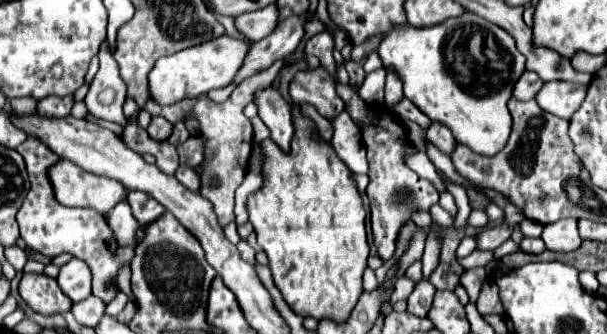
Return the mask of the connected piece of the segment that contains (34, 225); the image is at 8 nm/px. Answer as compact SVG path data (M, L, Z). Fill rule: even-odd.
M26 139L24 145L20 145L16 151L24 157L26 169L30 175L30 191L18 211L18 225L20 225L22 239L26 241L30 249L46 257L56 257L60 253L72 253L74 257L82 259L92 271L92 293L100 297L104 303L110 303L116 297L116 289L106 289L106 281L116 277L118 267L122 263L130 263L134 249L126 249L118 245L104 215L100 215L98 211L72 209L56 201L46 169L58 161L58 155L48 151L44 143L36 143L36 139Z

